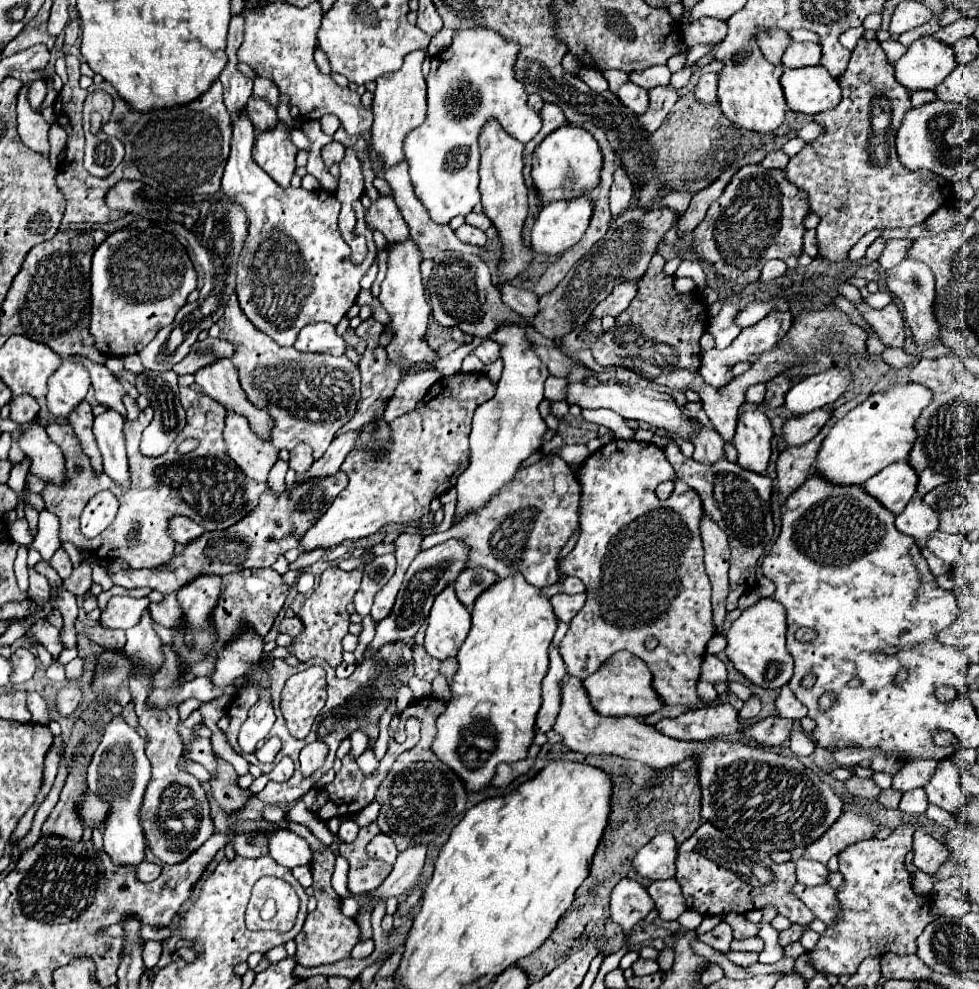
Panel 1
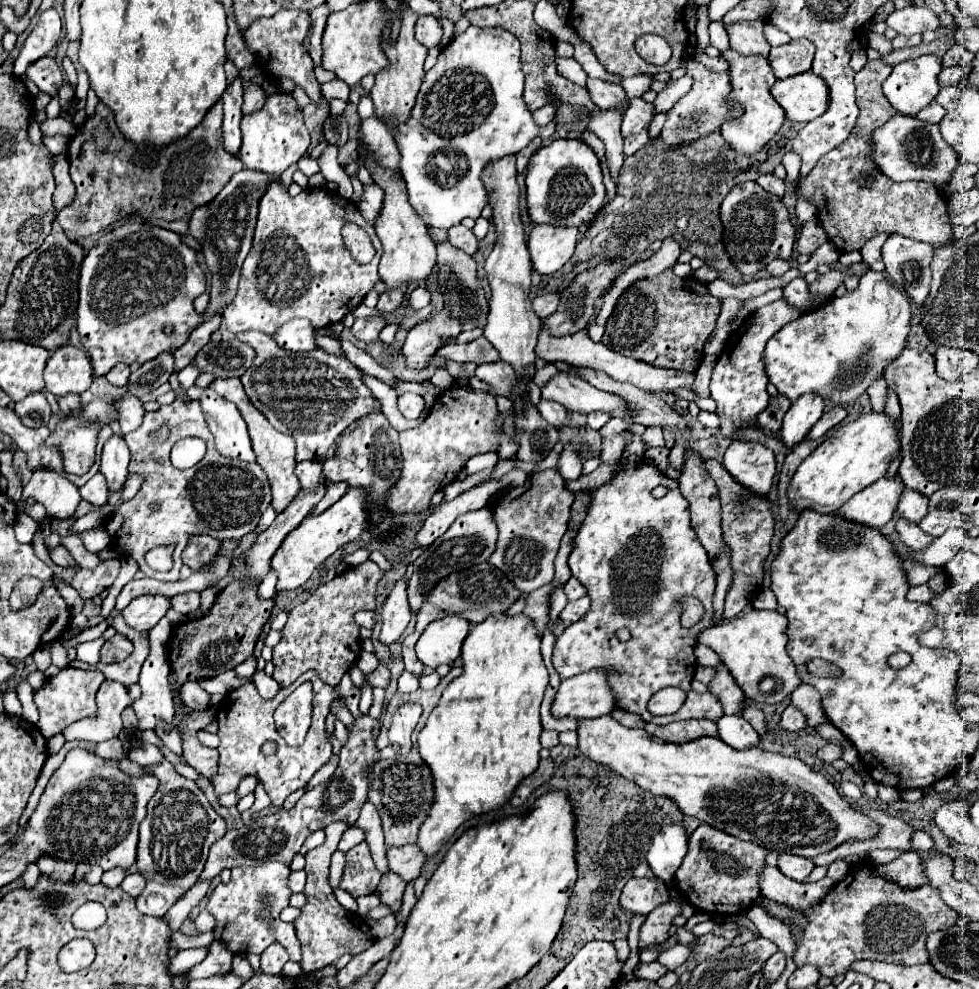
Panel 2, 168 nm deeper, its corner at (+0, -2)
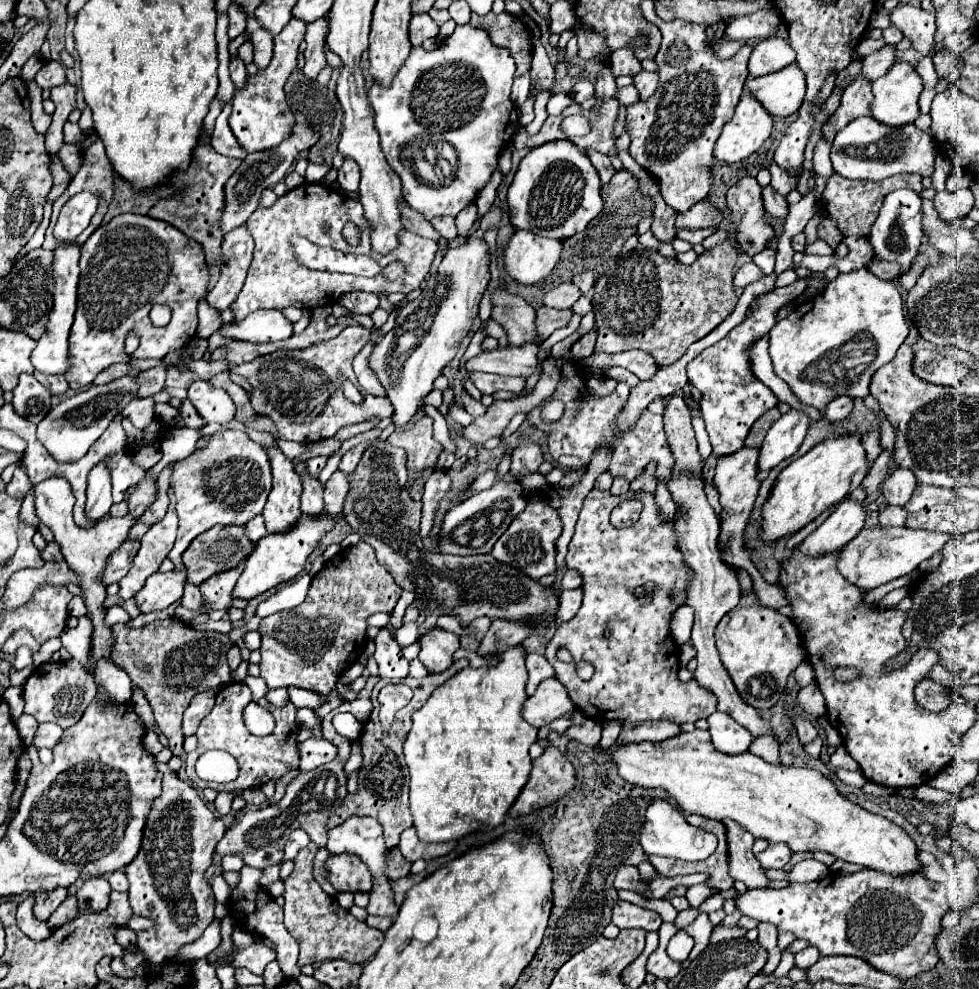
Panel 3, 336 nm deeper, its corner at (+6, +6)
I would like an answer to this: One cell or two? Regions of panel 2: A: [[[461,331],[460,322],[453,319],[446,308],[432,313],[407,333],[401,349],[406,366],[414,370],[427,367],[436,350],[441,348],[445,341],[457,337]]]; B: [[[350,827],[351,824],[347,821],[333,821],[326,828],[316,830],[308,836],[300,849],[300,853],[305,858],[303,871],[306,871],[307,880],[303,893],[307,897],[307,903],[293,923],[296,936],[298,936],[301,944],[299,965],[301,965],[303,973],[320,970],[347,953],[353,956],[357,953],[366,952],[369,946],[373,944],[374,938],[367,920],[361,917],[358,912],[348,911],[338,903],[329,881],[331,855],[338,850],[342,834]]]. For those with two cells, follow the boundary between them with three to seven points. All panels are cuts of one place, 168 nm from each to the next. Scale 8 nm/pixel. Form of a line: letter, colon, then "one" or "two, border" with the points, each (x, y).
A: one
B: two, border (323, 829), (325, 839), (304, 855)

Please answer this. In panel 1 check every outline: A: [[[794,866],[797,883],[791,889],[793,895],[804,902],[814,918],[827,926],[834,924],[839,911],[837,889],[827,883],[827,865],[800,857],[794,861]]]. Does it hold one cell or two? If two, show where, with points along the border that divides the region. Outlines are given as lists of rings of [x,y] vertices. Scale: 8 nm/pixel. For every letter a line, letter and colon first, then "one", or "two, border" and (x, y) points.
A: two, border (797, 882), (809, 886), (826, 882)

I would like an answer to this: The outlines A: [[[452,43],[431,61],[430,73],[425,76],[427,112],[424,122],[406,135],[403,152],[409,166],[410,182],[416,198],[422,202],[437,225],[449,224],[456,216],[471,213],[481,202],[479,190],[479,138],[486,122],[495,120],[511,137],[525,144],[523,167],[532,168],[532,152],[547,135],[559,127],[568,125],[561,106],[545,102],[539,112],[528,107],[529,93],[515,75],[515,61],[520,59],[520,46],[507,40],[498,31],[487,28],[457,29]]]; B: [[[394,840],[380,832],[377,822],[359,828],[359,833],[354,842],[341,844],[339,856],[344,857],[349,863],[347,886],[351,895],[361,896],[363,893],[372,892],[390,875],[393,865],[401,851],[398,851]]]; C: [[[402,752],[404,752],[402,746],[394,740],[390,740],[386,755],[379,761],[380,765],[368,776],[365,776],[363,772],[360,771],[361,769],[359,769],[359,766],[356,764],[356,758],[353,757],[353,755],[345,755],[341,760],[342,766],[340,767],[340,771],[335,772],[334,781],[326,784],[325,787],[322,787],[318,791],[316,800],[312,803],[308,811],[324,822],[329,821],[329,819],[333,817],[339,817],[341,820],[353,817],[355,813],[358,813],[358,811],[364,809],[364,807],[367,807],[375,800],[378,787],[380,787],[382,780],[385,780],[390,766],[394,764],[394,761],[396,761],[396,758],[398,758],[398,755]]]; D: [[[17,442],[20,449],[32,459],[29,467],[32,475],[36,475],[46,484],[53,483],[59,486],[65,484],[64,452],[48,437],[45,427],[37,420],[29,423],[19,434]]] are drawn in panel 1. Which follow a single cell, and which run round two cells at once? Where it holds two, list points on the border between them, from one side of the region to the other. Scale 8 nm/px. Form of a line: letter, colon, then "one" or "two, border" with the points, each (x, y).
A: two, border (539, 112), (541, 126), (537, 133), (524, 143)
B: two, border (380, 832), (367, 844), (366, 852), (370, 857), (380, 858), (392, 865)
C: one
D: one

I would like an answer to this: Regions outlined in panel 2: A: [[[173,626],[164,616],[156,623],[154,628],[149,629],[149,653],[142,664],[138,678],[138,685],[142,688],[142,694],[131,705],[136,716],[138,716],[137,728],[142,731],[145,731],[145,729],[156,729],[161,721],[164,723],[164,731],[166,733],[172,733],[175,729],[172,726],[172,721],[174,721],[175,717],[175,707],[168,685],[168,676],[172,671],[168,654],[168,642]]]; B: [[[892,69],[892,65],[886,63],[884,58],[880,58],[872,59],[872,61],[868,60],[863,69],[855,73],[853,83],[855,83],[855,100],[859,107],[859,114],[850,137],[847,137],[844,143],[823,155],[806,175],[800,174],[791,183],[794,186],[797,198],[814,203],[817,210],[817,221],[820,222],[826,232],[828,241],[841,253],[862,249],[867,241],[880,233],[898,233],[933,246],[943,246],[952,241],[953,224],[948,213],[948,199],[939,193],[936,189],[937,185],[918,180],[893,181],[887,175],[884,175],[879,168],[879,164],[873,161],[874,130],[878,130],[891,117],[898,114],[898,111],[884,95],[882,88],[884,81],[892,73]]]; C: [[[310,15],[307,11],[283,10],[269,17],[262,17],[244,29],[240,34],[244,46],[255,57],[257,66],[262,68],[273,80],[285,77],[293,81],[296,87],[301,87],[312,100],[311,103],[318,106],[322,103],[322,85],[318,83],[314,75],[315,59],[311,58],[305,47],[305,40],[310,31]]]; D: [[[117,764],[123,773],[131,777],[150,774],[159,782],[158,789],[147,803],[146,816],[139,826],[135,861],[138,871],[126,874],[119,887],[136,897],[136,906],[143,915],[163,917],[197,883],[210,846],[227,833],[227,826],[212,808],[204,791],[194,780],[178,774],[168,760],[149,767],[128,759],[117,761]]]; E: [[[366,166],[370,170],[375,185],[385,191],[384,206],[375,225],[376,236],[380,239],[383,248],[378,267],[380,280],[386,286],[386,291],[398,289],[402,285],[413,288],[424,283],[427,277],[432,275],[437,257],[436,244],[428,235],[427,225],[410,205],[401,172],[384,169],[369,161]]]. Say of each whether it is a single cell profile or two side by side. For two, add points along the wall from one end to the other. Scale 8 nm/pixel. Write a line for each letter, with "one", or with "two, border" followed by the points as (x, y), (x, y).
A: one
B: one
C: one
D: two, border (138, 872), (145, 877), (146, 884), (137, 898)
E: one

